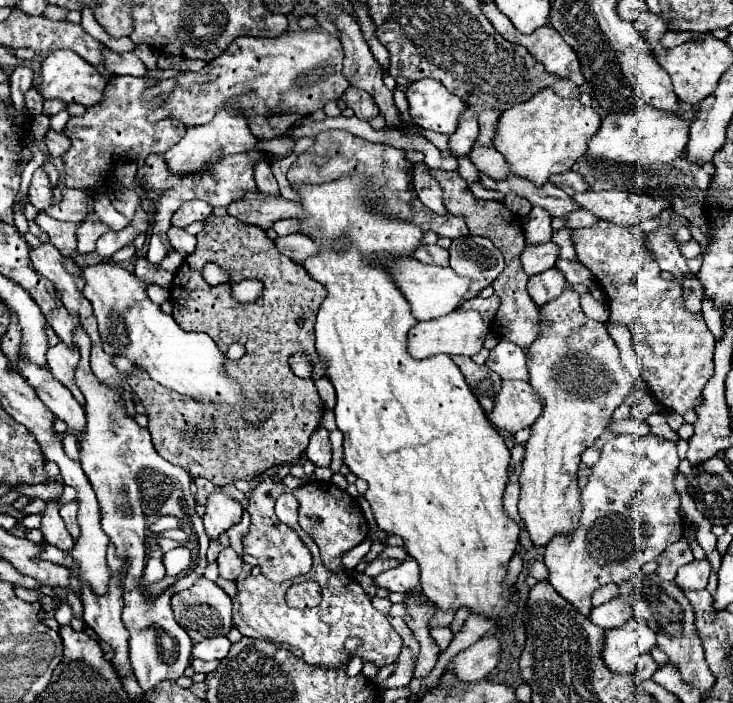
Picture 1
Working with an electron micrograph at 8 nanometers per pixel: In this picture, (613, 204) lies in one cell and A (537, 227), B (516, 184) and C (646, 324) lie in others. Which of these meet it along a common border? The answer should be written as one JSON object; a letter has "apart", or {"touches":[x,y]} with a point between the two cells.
{"A":"apart","B":{"touches":[575,202]},"C":{"touches":[618,224]}}

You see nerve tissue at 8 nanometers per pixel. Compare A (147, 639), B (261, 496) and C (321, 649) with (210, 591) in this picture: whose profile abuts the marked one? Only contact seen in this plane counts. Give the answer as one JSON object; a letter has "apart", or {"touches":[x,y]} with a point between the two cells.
{"A":{"touches":[176,620]},"B":"apart","C":{"touches":[231,614]}}

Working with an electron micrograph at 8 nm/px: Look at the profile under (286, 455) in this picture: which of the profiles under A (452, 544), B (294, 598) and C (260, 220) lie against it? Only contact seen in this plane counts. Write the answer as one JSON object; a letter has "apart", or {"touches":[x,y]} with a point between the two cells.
{"A":{"touches":[315,316]},"B":"apart","C":{"touches":[246,223]}}

